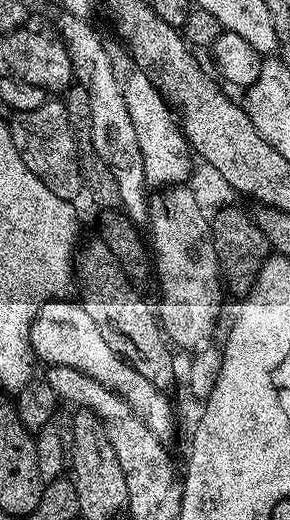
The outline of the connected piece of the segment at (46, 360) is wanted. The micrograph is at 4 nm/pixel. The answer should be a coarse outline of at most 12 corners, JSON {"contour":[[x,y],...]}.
{"contour":[[82,303],[41,304],[40,364],[77,369],[129,401],[159,440],[175,431],[164,392],[101,337]]}

